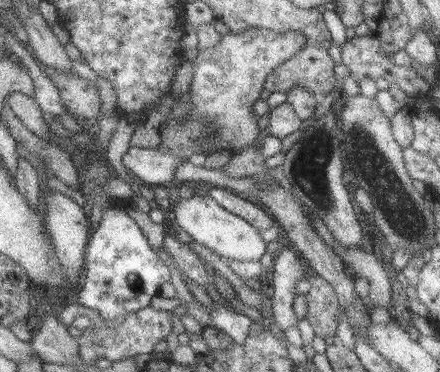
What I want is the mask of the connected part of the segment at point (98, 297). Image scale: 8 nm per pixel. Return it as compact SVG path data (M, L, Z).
M94 161L86 169L86 183L83 185L89 201L103 209L103 218L91 234L86 253L88 272L84 286L80 290L80 303L99 313L104 319L123 319L152 305L158 295L159 287L171 282L167 265L157 256L157 250L151 245L140 225L126 213L128 200L102 195L100 182L115 177L111 166Z

